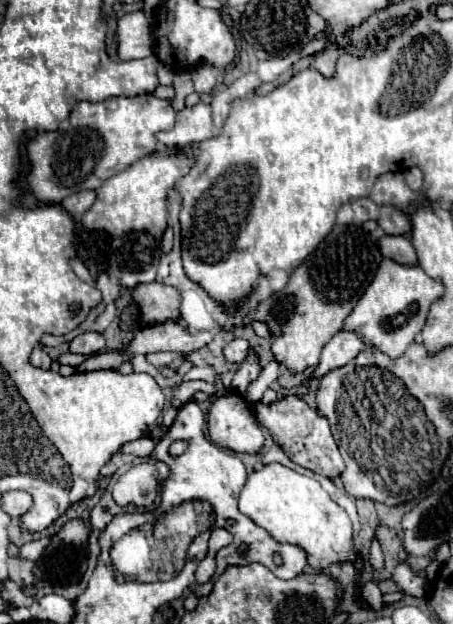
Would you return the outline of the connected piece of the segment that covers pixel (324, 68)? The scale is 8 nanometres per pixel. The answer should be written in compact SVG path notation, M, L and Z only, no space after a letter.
M329 43L325 45L325 49L321 53L315 55L315 61L313 61L313 67L323 73L325 77L331 77L335 73L335 61L337 61L337 55L339 55L339 47L335 43Z

